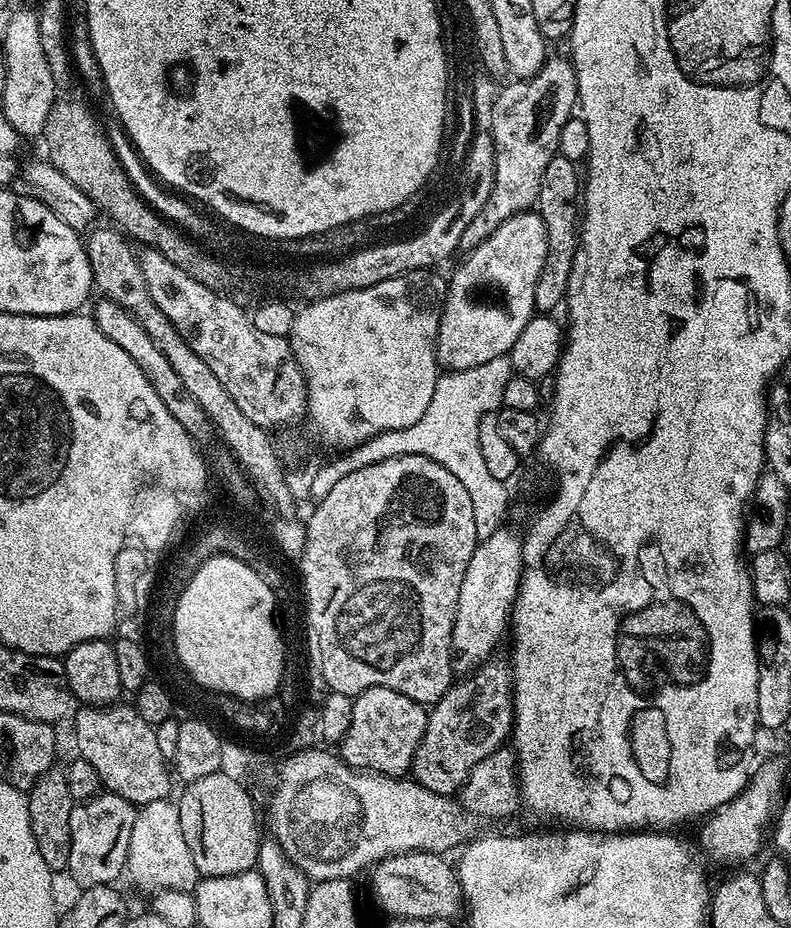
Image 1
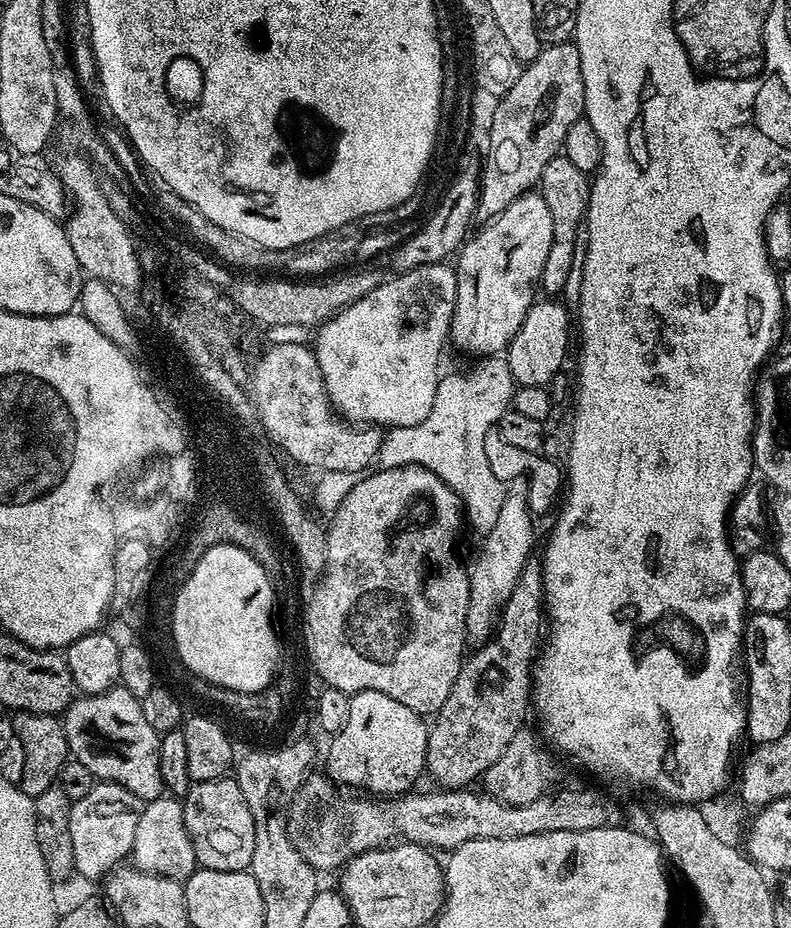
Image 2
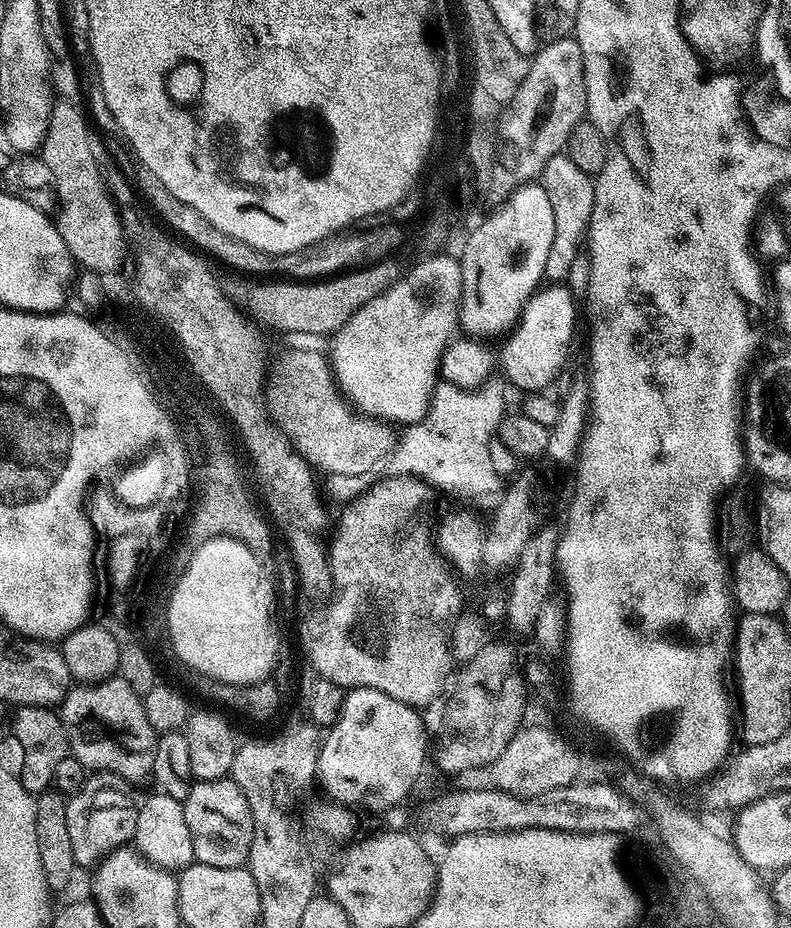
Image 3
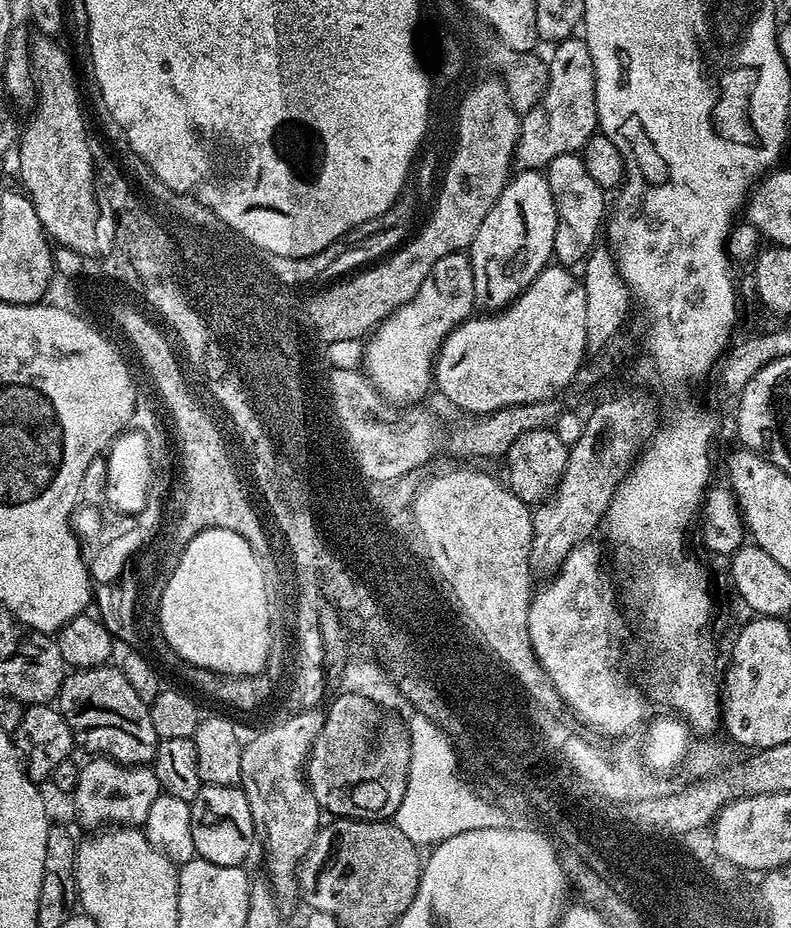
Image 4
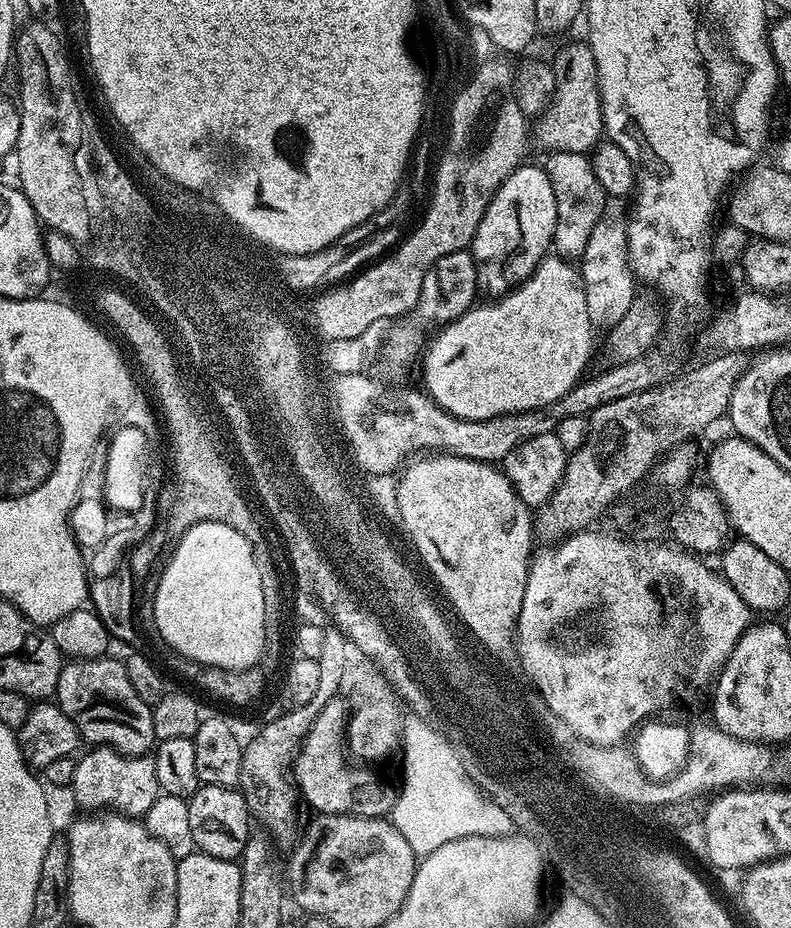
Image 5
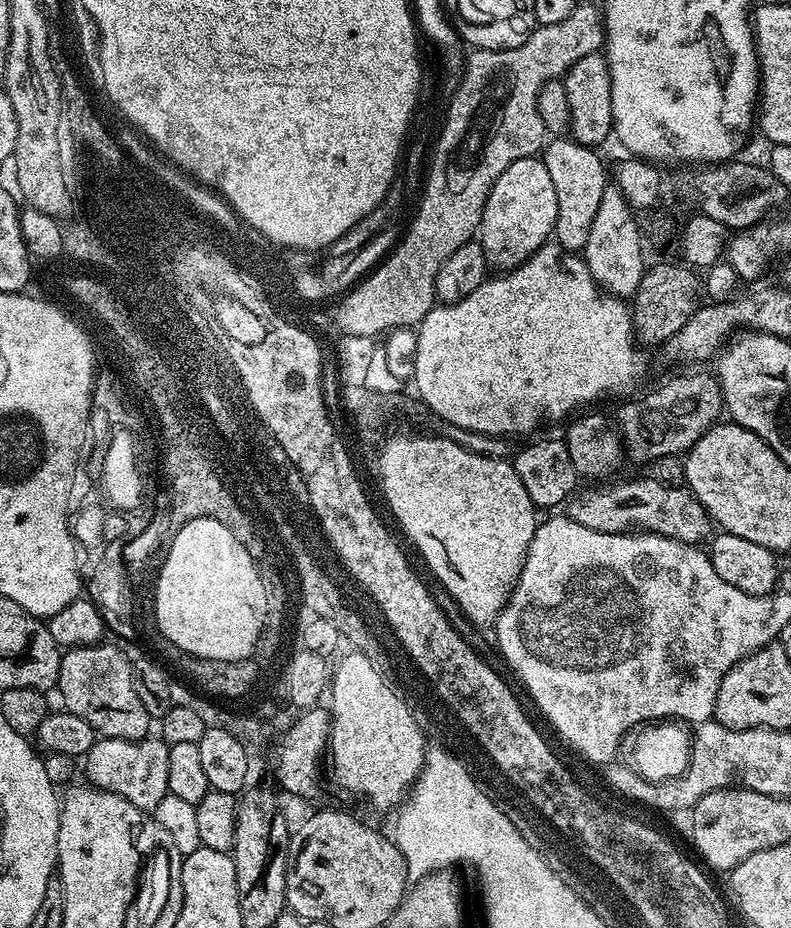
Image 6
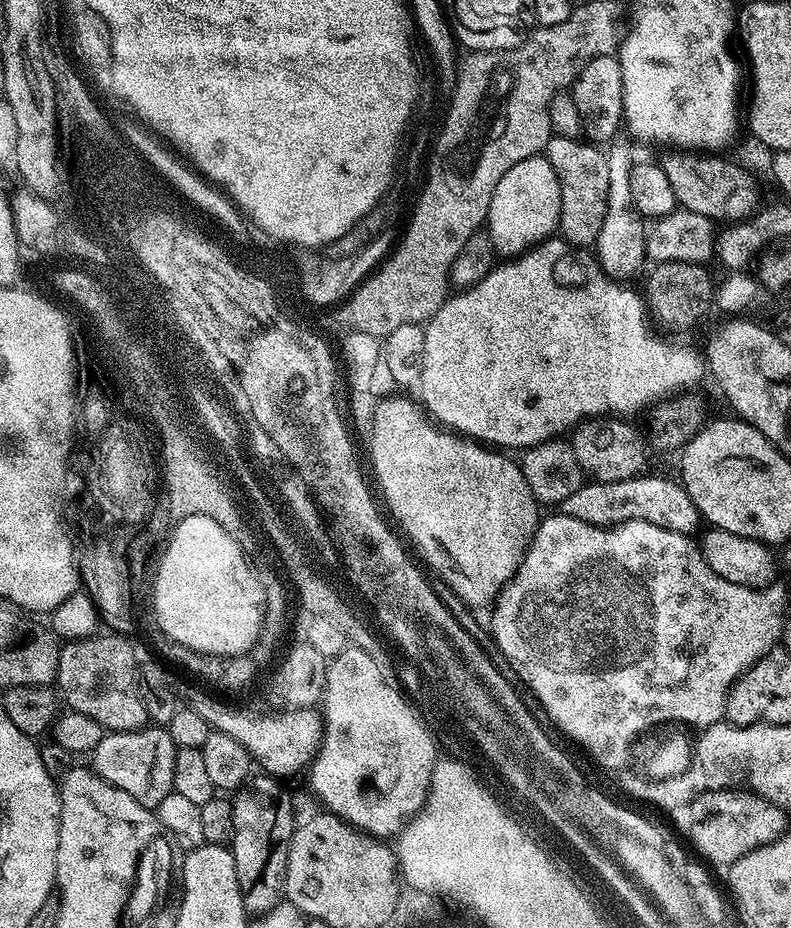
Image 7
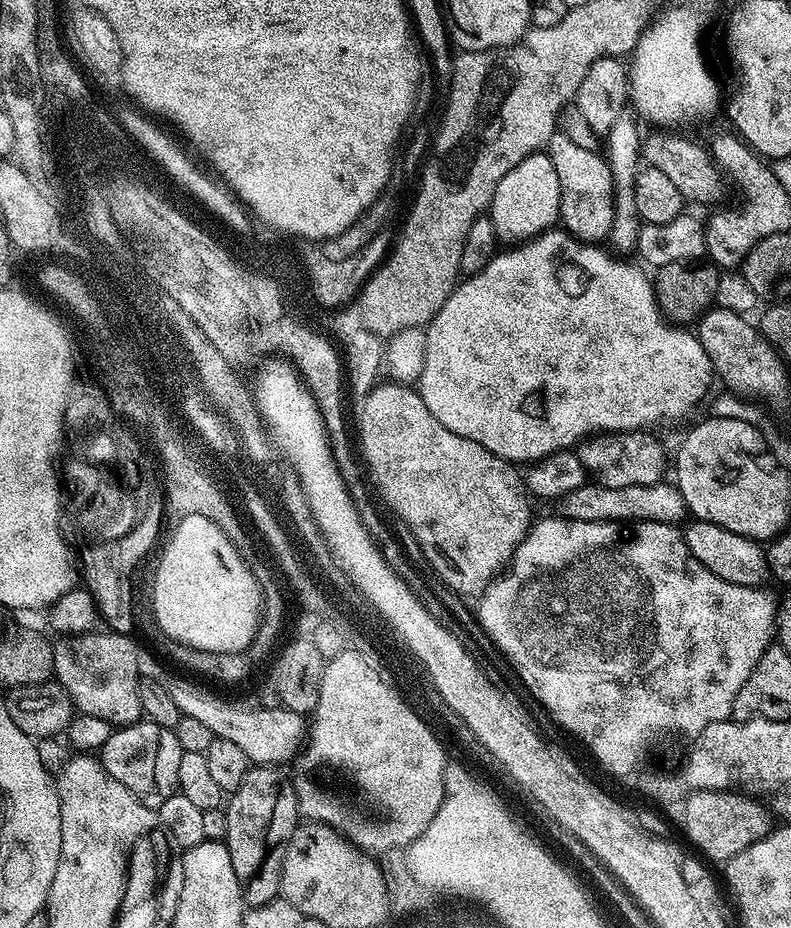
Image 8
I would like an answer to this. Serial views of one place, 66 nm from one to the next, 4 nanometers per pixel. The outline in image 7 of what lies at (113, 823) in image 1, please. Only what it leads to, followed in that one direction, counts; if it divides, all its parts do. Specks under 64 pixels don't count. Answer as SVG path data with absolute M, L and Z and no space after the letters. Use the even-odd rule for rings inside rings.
M145 726L135 728L133 732L108 732L90 753L90 767L106 782L126 790L142 806L156 807L174 791L174 764L178 749L170 738L167 727Z

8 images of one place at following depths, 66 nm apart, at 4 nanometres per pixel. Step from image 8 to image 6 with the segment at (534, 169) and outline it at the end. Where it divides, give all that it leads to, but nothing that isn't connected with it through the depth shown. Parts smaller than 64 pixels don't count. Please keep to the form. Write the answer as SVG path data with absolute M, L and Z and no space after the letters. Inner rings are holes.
M531 156L514 162L498 178L494 190L490 190L490 198L484 207L480 219L478 239L484 247L484 257L497 273L510 272L522 262L526 262L542 245L549 243L550 237L556 230L558 218L558 194L554 192L554 181L550 178L550 170L546 170L543 159Z

